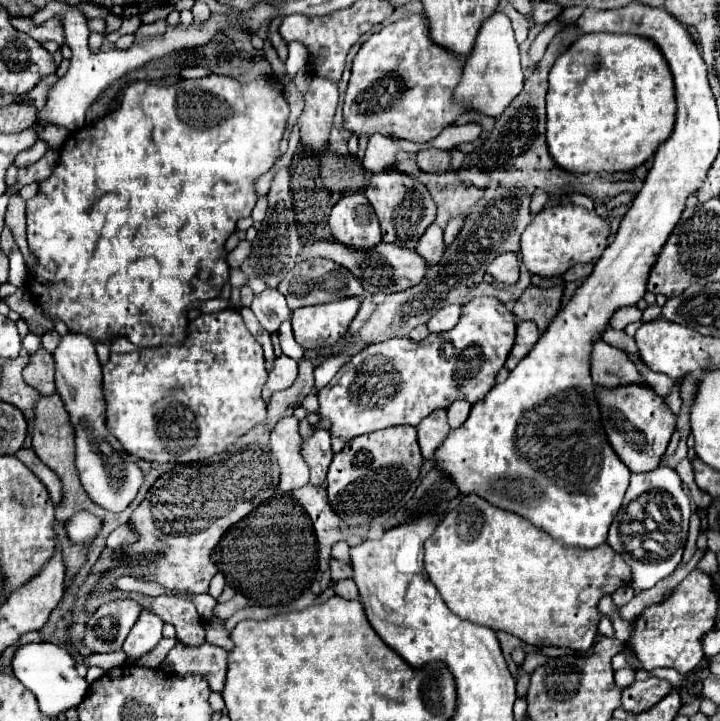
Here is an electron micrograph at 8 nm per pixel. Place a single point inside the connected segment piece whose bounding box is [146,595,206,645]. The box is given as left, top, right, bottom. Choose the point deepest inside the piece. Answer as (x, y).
(190, 629)

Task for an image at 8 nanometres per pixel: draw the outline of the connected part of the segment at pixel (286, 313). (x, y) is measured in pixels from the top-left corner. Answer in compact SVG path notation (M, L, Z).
M266 289L260 295L254 295L254 301L250 305L254 315L258 317L260 325L272 335L278 331L278 327L290 319L290 307L286 305L286 299L276 289Z

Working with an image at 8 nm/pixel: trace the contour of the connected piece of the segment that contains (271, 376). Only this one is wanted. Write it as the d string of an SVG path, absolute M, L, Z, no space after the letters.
M286 355L278 357L274 361L274 369L268 373L268 381L262 389L262 399L268 403L276 391L288 389L296 381L296 377L298 377L298 363Z

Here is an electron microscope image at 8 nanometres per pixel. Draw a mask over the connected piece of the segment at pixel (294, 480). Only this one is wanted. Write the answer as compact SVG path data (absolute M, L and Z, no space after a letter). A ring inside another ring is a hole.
M286 417L276 423L270 435L272 453L280 465L280 491L292 491L308 485L308 465L300 455L302 437L298 433L298 419Z

